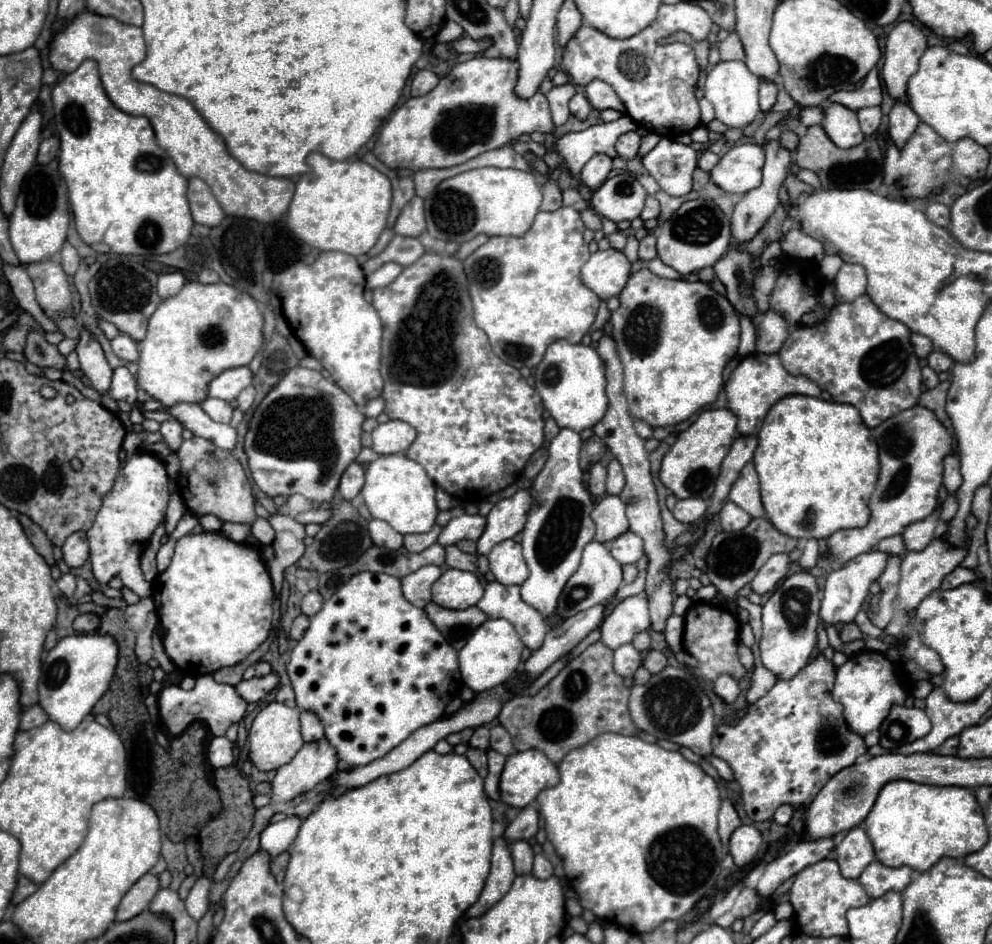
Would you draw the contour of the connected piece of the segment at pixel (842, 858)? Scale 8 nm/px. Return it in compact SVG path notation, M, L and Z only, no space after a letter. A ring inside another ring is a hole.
M853 827L845 833L841 845L837 845L836 861L841 875L847 879L859 879L861 871L875 859L873 845L861 827Z

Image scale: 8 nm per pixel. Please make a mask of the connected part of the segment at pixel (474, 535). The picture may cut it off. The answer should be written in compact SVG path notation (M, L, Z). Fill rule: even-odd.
M467 513L459 515L459 517L451 519L447 523L447 527L443 527L443 533L439 535L439 543L443 547L449 547L461 539L477 541L483 535L485 527L487 527L487 517L483 517L483 515L467 515Z

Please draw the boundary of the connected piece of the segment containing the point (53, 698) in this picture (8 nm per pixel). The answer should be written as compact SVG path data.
M77 633L63 637L43 663L43 675L39 679L39 705L45 709L51 721L63 729L75 729L95 707L95 703L109 689L119 663L119 643L113 635Z

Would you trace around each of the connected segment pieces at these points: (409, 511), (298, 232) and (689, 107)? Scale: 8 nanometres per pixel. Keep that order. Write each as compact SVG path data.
M403 453L385 455L367 465L365 487L361 491L367 509L375 519L387 521L401 535L407 533L427 533L437 519L435 483L427 477L425 469Z
M309 153L309 171L301 175L287 211L289 231L319 251L365 255L375 243L391 207L391 181L363 161L329 161L321 153Z
M693 3L661 5L657 19L641 33L629 39L611 39L597 29L583 25L579 33L565 45L563 67L577 85L587 85L593 79L609 83L625 105L627 115L647 131L663 137L677 137L691 133L701 125L701 111L695 97L699 65L693 47L687 43L665 43L677 31L689 33L693 39L705 39L711 31L711 17Z

